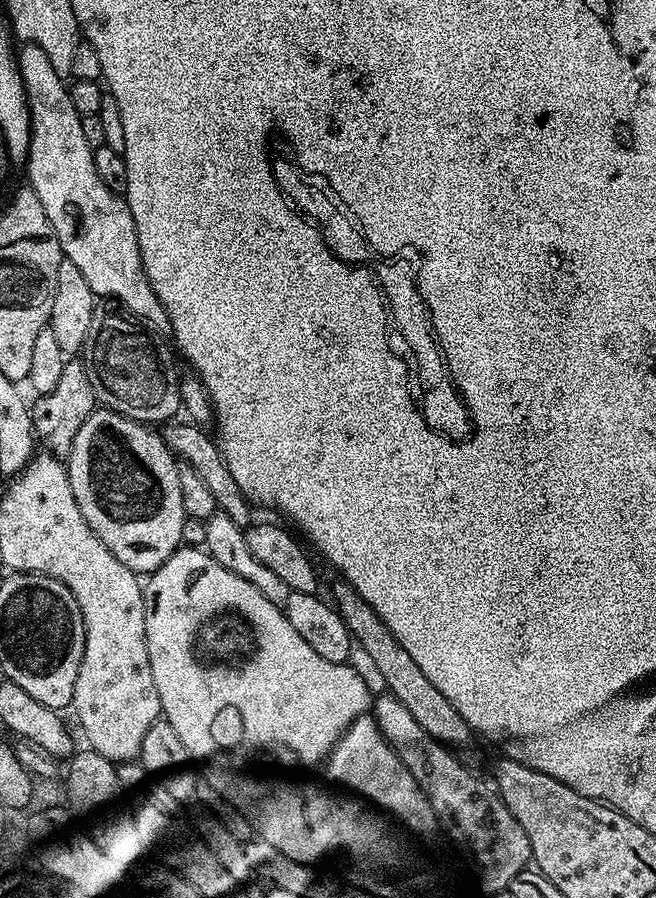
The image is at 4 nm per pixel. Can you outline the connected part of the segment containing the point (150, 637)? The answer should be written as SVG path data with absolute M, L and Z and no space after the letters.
M181 546L173 552L172 556L165 558L164 562L157 565L155 572L147 577L146 583L143 585L143 590L146 646L148 647L148 657L150 658L150 670L154 674L154 686L158 686L158 698L160 699L160 710L163 719L168 720L170 726L174 726L178 738L182 738L182 746L186 746L186 750L191 754L193 761L199 762L201 765L204 763L208 767L208 776L212 779L209 780L211 787L215 788L223 799L225 796L256 827L255 835L259 839L270 842L270 846L274 846L274 850L278 850L286 858L296 860L300 864L312 866L317 862L324 862L324 852L328 852L328 848L336 848L336 844L352 844L352 840L356 840L356 844L360 844L360 840L364 840L364 836L360 836L360 832L364 832L364 828L360 828L360 824L356 824L356 820L364 820L364 816L356 816L356 804L360 804L360 796L372 796L372 800L376 800L376 804L388 804L388 808L396 808L396 812L404 812L404 816L412 816L412 820L424 820L424 816L428 816L428 807L430 806L428 797L421 788L412 788L412 783L416 780L415 777L408 772L407 766L400 760L399 754L392 748L386 737L380 732L379 725L376 724L375 715L372 713L374 696L373 693L368 693L367 682L352 669L353 665L351 663L339 664L338 662L326 662L326 658L321 658L299 636L298 630L294 630L294 626L290 626L283 607L270 602L270 598L266 598L266 594L262 594L262 590L258 590L258 586L250 586L250 582L246 582L246 578L240 578L238 574L234 574L226 566L222 566L217 560L213 560L211 554L203 547Z

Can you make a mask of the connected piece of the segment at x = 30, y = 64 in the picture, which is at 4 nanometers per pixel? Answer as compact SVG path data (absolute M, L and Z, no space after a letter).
M21 43L18 59L32 121L32 140L26 161L27 183L38 194L42 210L46 210L63 259L74 262L74 266L82 270L90 290L97 297L113 296L149 329L160 334L171 333L170 318L142 266L131 203L98 178L92 157L94 150L82 134L80 115L74 110L74 102L70 102L65 77L50 66L50 58L37 44Z

